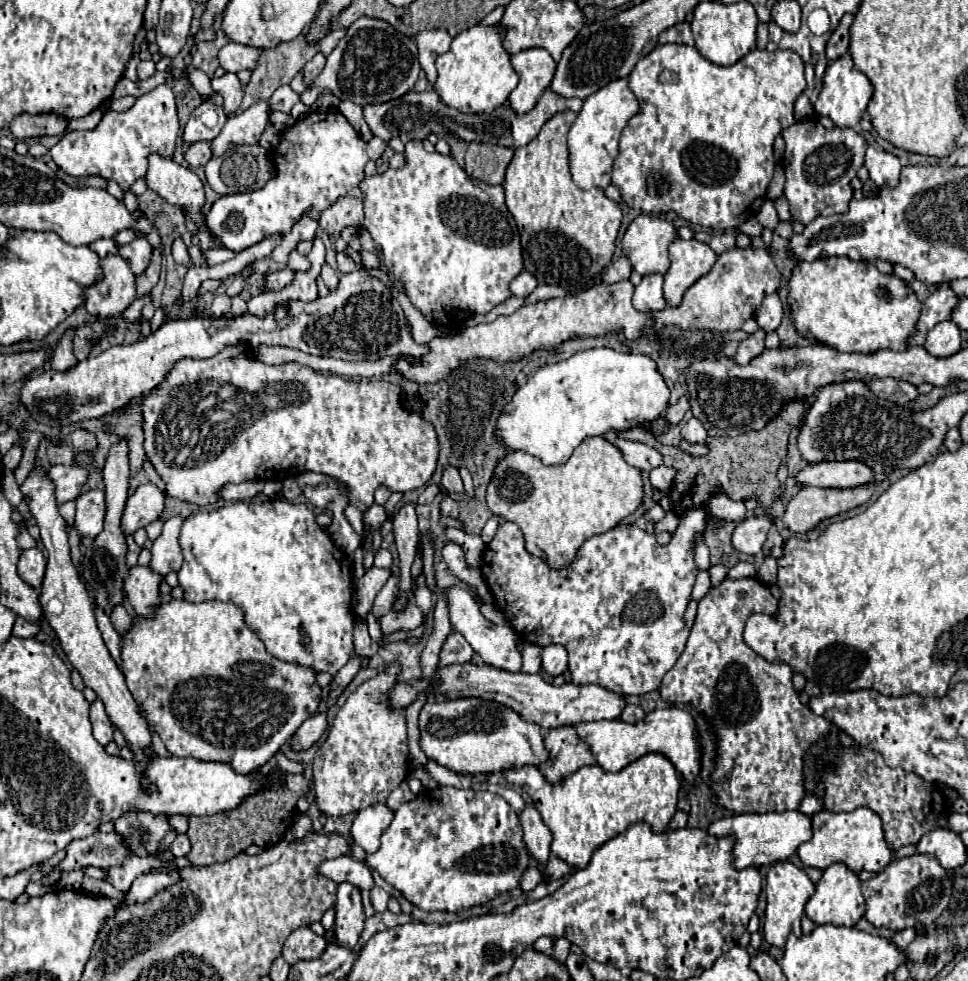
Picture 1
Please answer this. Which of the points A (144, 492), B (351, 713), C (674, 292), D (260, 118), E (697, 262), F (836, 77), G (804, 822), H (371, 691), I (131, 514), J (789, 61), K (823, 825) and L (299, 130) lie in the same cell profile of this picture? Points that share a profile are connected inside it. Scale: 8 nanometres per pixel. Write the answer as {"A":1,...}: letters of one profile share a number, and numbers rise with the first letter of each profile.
{"A":1,"B":2,"C":3,"D":4,"E":3,"F":5,"G":6,"H":2,"I":1,"J":7,"K":8,"L":9}

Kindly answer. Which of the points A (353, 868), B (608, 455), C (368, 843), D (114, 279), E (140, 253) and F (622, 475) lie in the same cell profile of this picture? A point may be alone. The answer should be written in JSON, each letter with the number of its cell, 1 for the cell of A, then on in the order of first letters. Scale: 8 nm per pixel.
{"A":1,"B":2,"C":3,"D":4,"E":5,"F":2}

